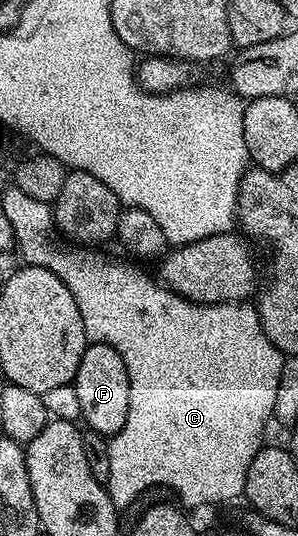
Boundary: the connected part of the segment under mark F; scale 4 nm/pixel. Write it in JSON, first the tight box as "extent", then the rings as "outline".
{"extent":[72,343,129,437],"outline":[[[89,343],[79,361],[72,386],[79,397],[80,418],[85,421],[84,426],[88,430],[112,437],[119,433],[119,429],[123,429],[129,408],[129,375],[115,348],[106,343]]]}

